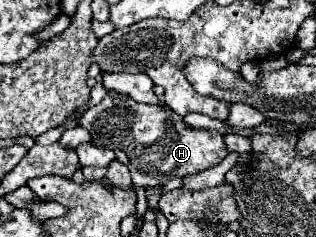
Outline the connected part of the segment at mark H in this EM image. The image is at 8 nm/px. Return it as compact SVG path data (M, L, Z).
M106 94L100 104L84 112L80 126L84 126L92 140L114 150L116 160L126 164L132 182L138 188L166 184L170 178L192 176L206 168L212 168L228 154L224 148L224 136L212 130L192 130L184 126L182 116L168 106L140 104L132 98L114 98Z

